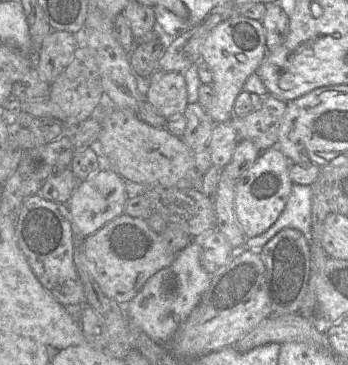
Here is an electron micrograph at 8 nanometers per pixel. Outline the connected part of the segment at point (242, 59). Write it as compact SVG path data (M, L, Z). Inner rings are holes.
M233 16L216 25L209 33L201 47L201 61L207 64L213 73L214 97L206 112L214 124L225 122L233 117L233 106L237 96L243 91L246 80L252 74L256 74L264 57L267 54L265 29L261 21L241 16Z

